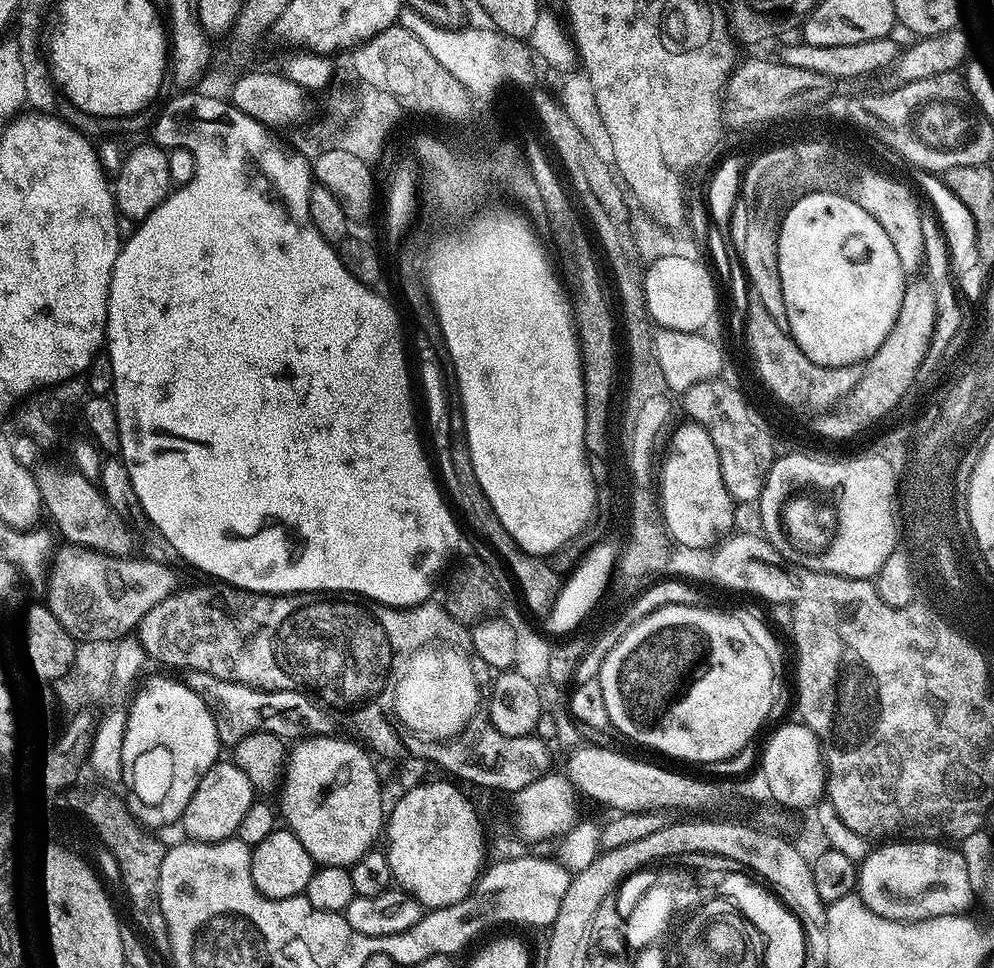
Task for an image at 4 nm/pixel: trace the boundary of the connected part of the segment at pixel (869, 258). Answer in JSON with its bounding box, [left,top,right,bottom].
[776,192,906,368]

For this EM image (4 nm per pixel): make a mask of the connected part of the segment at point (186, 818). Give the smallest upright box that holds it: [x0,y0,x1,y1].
[182,762,257,844]

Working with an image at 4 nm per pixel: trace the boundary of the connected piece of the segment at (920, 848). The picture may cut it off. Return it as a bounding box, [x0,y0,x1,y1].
[855,840,978,924]

